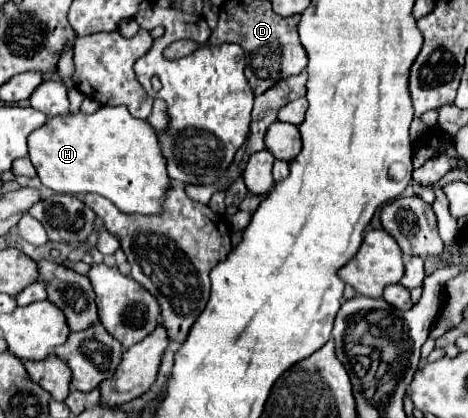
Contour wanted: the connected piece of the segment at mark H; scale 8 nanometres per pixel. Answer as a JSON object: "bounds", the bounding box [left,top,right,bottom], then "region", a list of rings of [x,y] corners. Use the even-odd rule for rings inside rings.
{"bounds":[28,107,170,215],"region":[[[100,107],[92,115],[66,115],[52,117],[40,129],[28,137],[30,161],[42,181],[42,185],[58,193],[98,193],[110,199],[122,213],[158,215],[164,209],[164,199],[170,189],[170,177],[166,177],[166,159],[158,147],[158,131],[138,117],[132,117],[126,107]]]}

